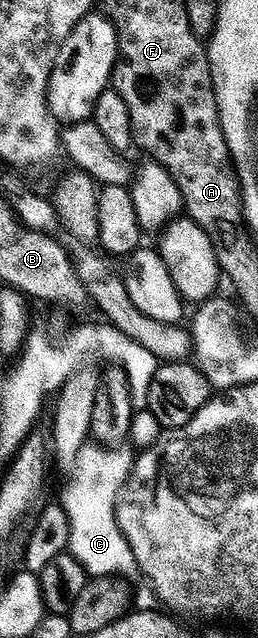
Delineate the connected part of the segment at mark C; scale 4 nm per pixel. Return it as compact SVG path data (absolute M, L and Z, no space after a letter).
M84 445L80 450L77 465L71 474L72 485L68 489L66 500L62 505L67 508L70 517L70 529L72 530L72 542L70 554L84 567L84 570L92 577L124 577L127 571L137 570L136 558L122 533L122 529L116 520L116 509L120 492L123 491L125 482L132 474L134 466L133 456L128 456L124 449L103 449L98 445Z

